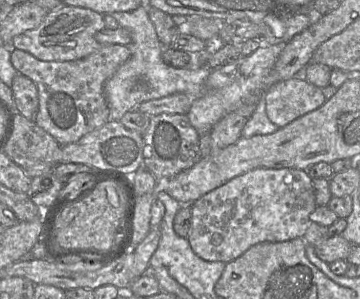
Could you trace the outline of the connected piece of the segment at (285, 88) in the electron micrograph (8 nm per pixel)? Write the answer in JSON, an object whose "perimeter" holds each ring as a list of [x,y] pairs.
{"perimeter":[[[294,77],[274,83],[263,94],[269,120],[280,128],[321,107],[326,99],[321,88]]]}

